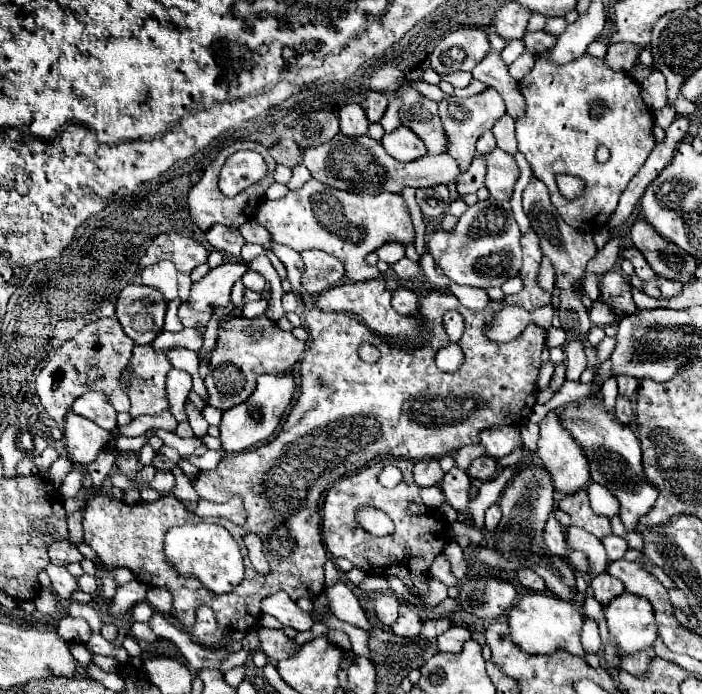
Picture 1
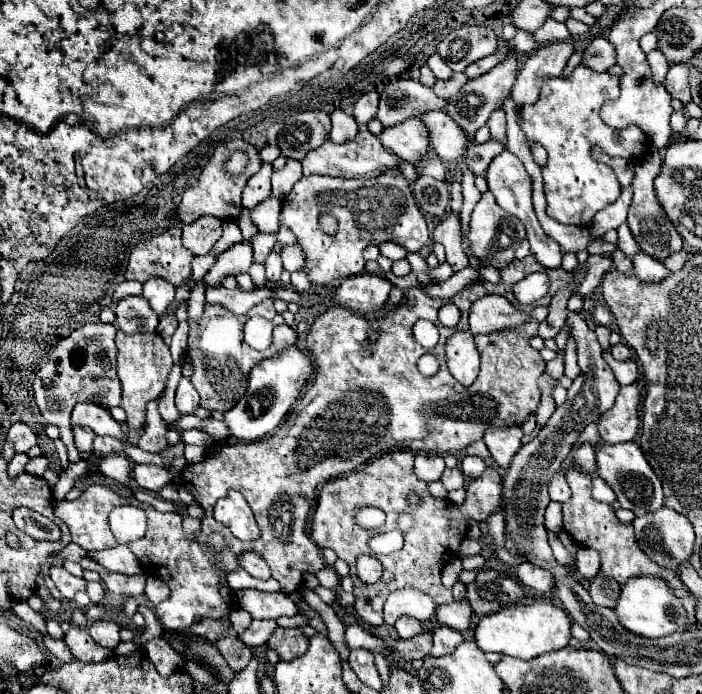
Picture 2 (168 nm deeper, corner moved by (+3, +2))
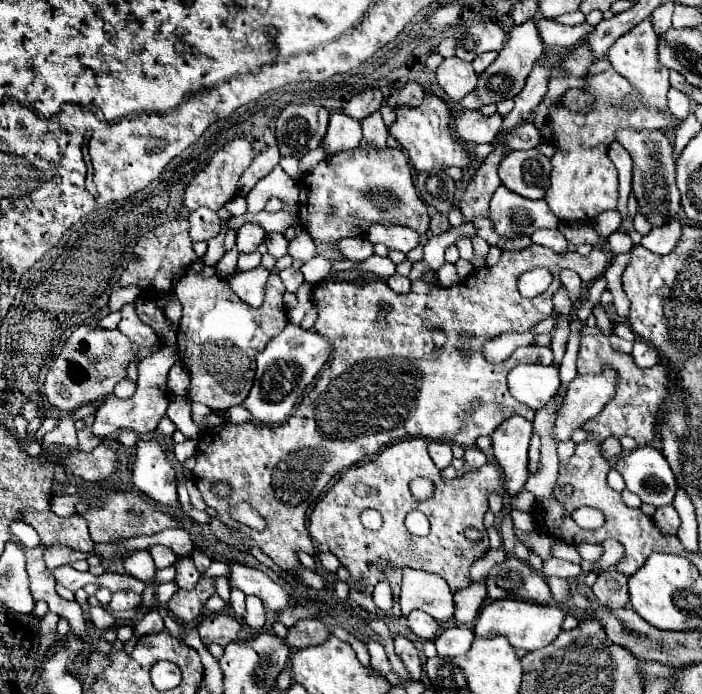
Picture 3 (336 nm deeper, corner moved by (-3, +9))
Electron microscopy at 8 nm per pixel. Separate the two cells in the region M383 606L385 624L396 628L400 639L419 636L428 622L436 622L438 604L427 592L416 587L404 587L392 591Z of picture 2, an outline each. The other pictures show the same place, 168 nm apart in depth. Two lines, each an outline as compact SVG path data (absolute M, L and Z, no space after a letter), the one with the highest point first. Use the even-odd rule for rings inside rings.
M404 587L392 591L387 597L388 599L383 606L383 619L385 624L393 627L401 616L417 618L425 625L428 625L430 620L432 620L432 623L436 622L436 609L438 609L439 605L427 592L423 592L416 587Z
M401 616L393 627L396 628L395 630L398 632L398 636L403 640L419 636L426 629L423 622L420 622L417 618L408 616Z

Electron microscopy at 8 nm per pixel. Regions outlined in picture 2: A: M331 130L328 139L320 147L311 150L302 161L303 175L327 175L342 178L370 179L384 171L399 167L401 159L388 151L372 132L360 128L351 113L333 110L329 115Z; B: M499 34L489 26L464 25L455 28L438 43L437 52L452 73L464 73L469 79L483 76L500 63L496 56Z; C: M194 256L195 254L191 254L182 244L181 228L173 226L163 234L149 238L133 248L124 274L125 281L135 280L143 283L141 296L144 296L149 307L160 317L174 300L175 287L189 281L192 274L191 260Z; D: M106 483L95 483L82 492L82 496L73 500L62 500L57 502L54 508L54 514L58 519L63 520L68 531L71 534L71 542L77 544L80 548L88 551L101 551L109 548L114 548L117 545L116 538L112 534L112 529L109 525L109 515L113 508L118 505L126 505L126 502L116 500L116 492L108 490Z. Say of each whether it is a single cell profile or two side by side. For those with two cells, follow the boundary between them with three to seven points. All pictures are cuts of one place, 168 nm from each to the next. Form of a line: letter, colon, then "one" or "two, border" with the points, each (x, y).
A: two, border (360, 128), (349, 141), (334, 143), (328, 139)
B: two, border (495, 53), (473, 61), (464, 72)
C: two, border (142, 282), (160, 277), (166, 279), (174, 287)
D: one

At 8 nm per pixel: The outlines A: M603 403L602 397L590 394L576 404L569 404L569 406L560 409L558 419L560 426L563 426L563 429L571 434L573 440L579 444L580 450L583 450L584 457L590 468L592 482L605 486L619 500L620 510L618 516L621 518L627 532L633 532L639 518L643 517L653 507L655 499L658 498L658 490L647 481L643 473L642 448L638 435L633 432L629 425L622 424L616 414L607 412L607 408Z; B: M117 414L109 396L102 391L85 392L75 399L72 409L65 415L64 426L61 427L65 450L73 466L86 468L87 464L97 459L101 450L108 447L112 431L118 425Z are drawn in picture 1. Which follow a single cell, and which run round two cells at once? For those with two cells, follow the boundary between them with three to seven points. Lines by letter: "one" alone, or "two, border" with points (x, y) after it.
A: one
B: two, border (71, 411), (91, 419), (103, 428), (111, 431)

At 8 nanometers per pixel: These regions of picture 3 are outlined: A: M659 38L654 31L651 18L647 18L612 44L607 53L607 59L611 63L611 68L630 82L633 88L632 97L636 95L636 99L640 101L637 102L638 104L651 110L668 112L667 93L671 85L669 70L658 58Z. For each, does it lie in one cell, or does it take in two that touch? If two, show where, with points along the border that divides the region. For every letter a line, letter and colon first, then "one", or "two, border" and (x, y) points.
A: one

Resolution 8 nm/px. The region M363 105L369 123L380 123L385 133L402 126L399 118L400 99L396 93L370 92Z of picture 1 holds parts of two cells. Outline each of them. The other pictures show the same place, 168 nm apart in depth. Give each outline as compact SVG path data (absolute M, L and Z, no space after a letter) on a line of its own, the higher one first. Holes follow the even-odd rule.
M370 92L363 105L369 123L380 123L383 113L387 110L389 94Z
M389 94L387 110L383 113L380 124L385 129L385 133L393 132L402 126L399 118L400 99L398 95Z

